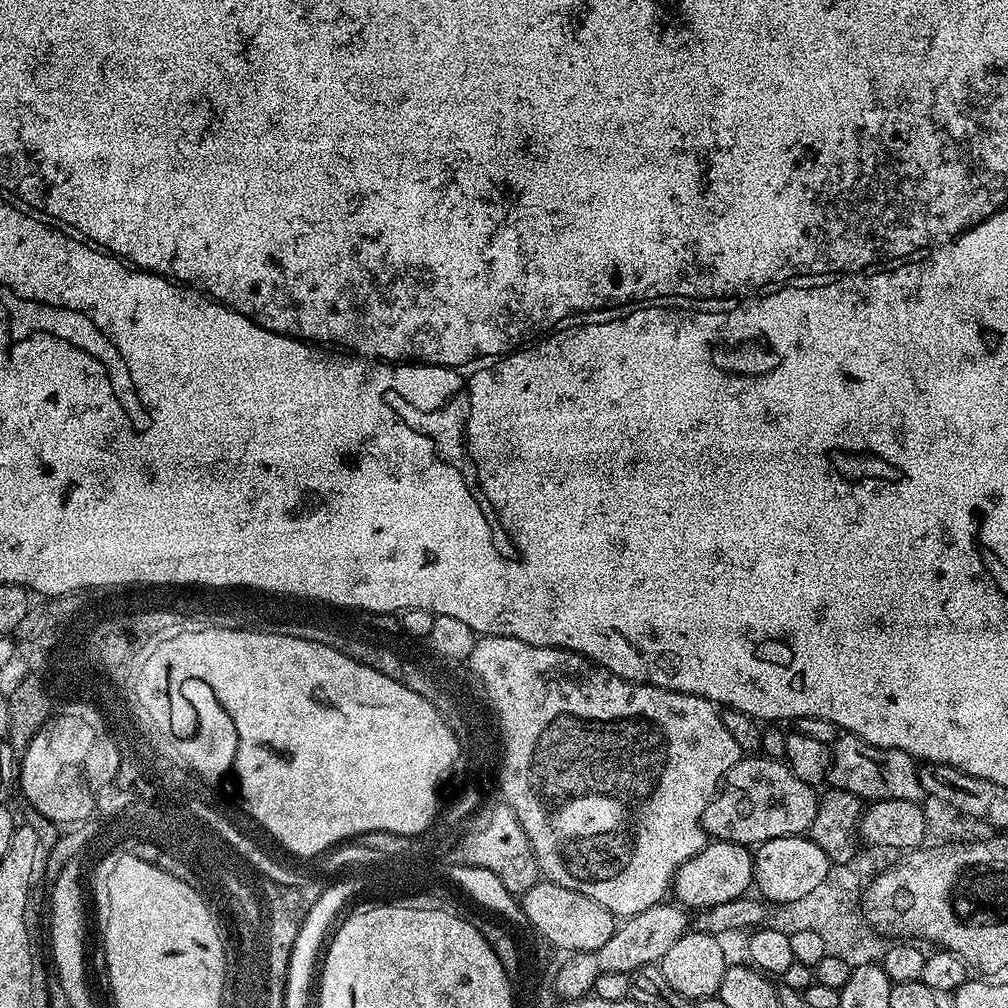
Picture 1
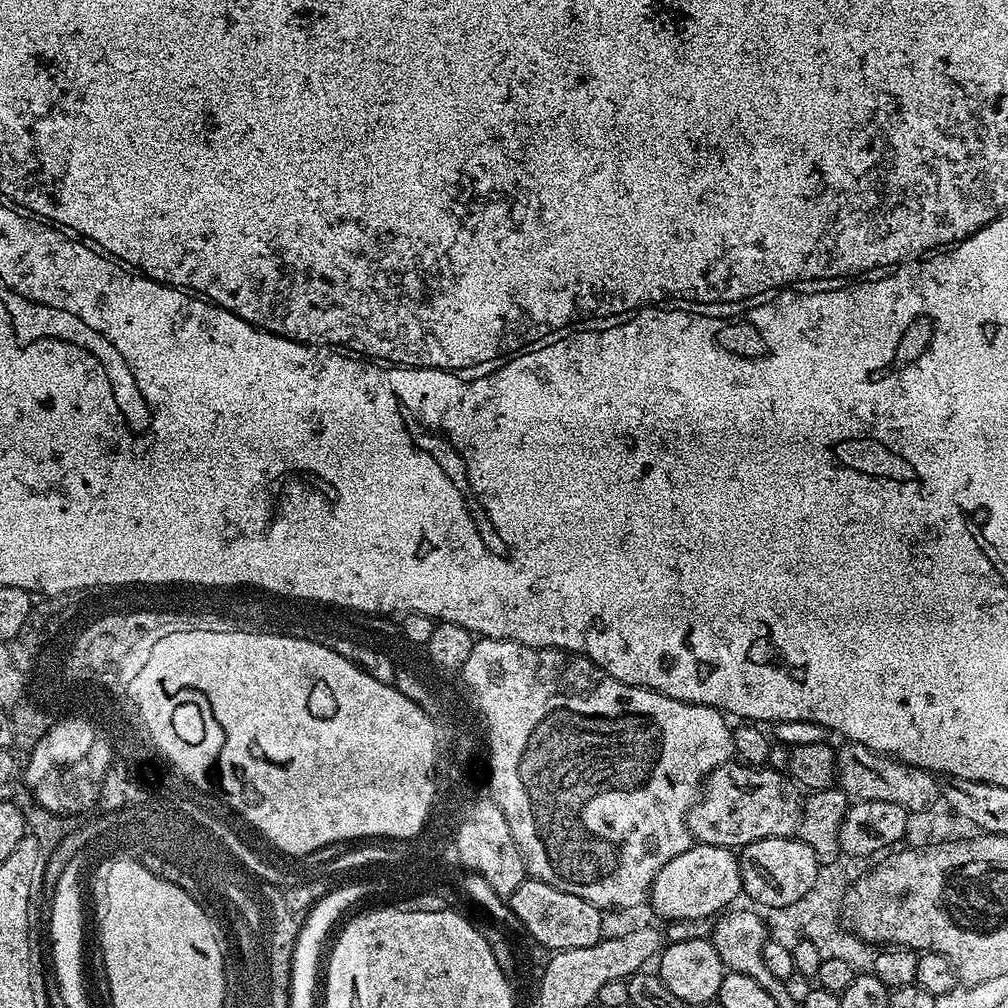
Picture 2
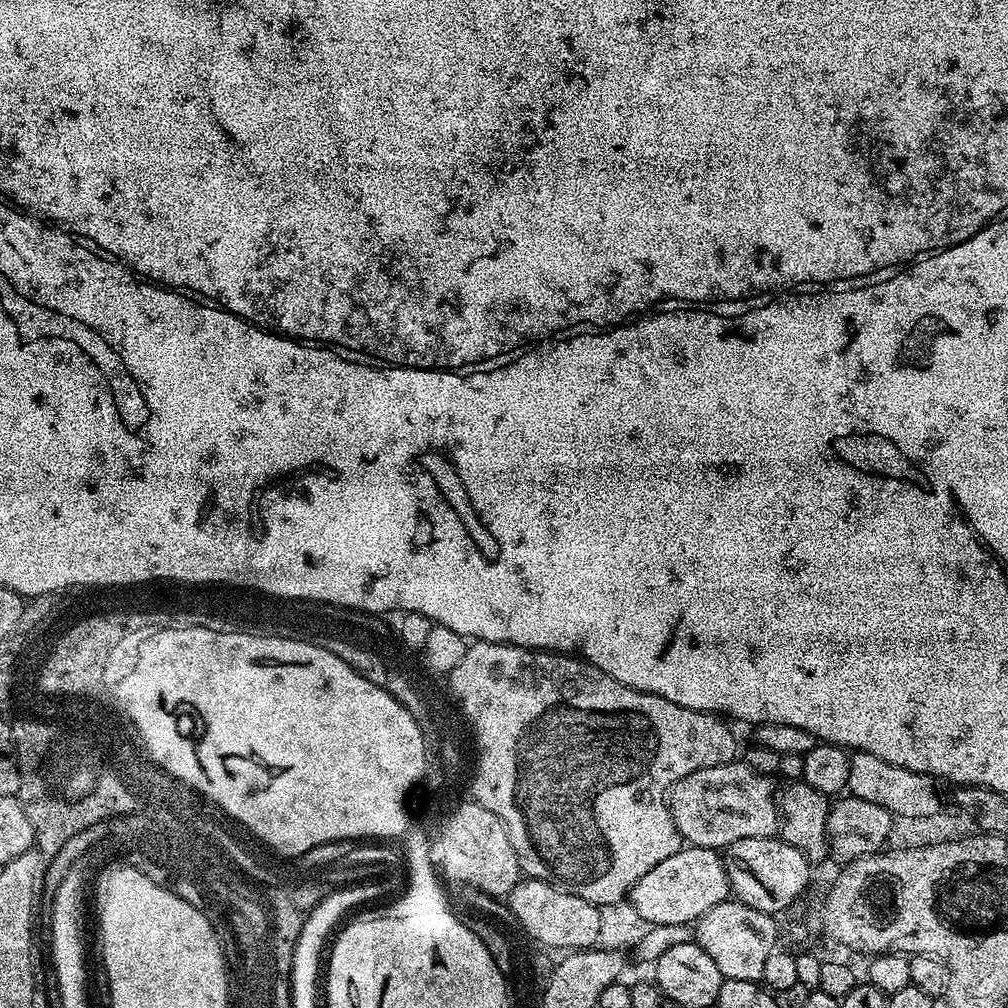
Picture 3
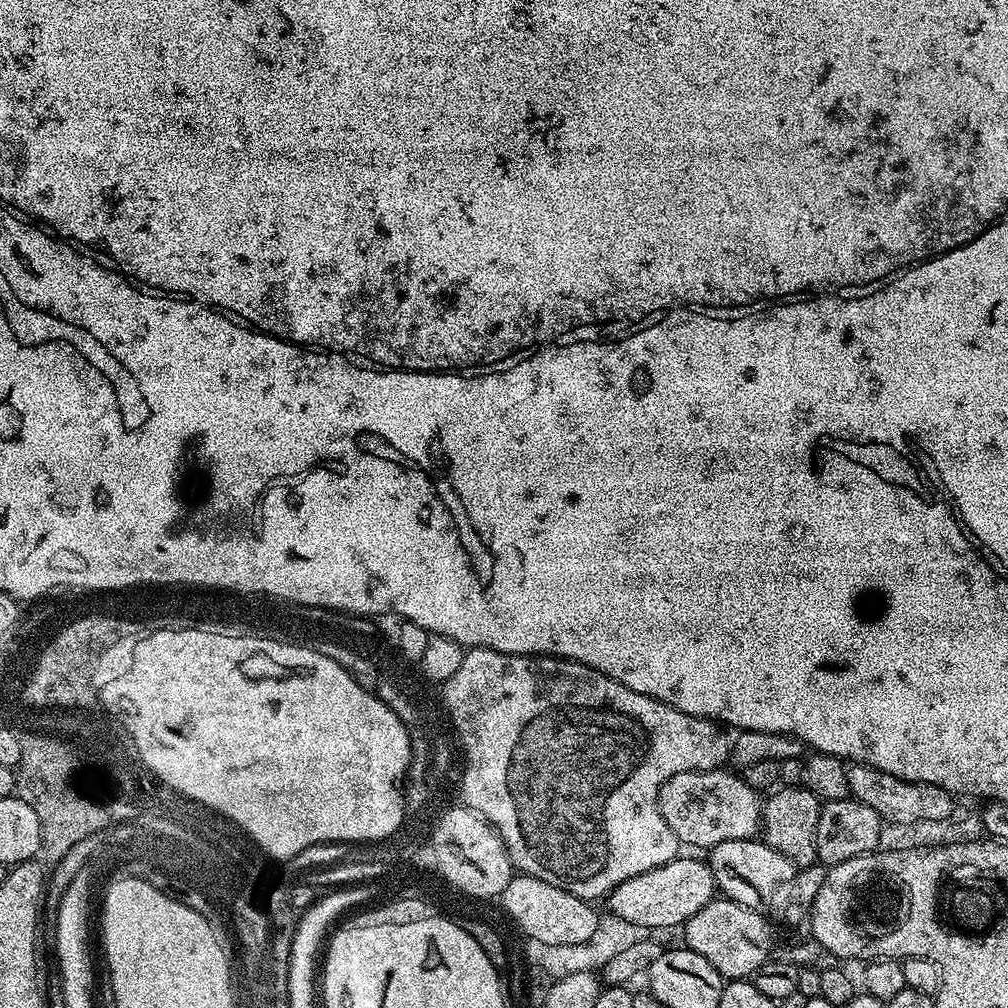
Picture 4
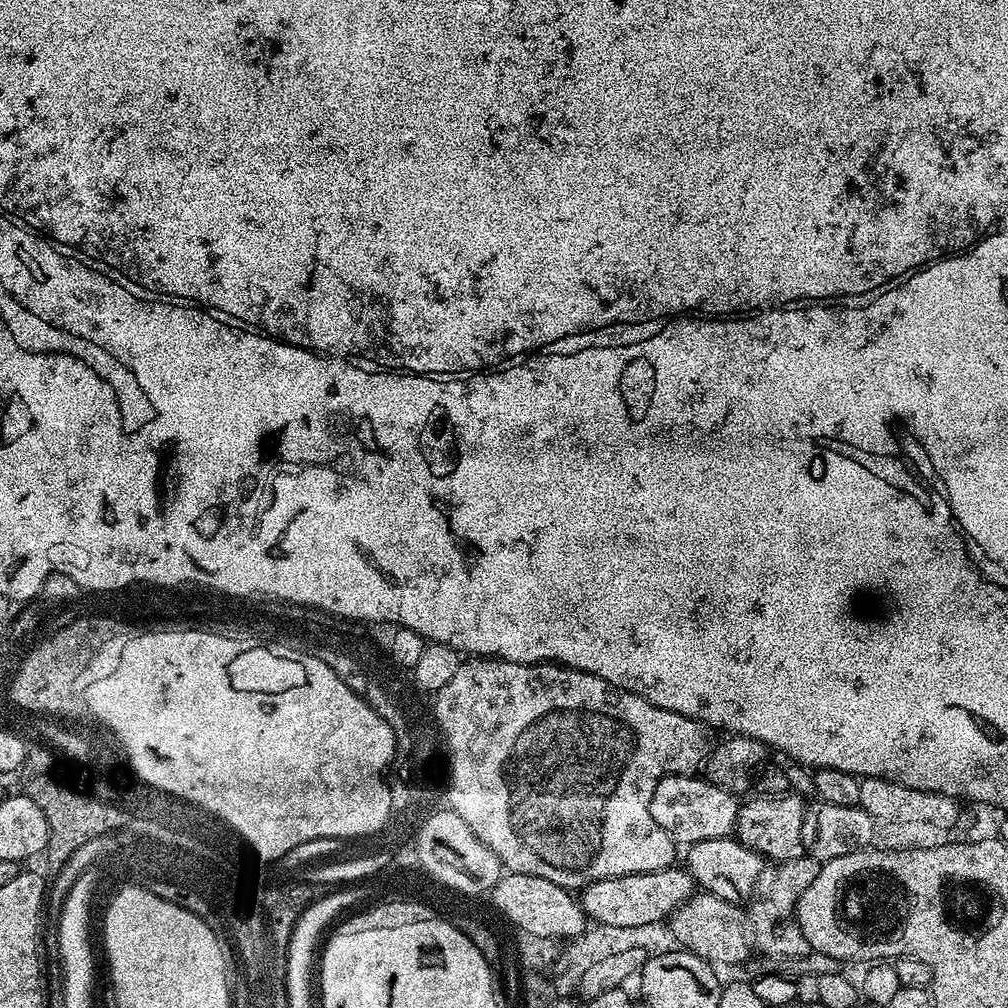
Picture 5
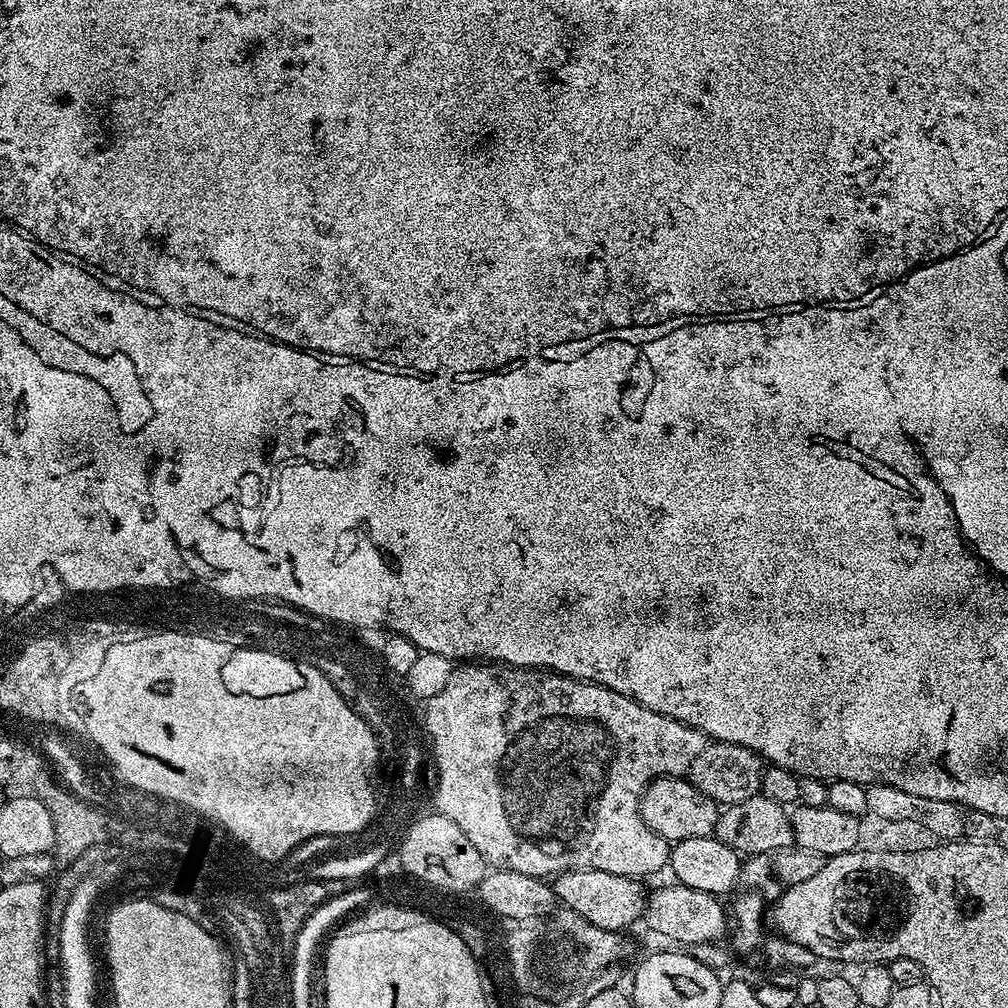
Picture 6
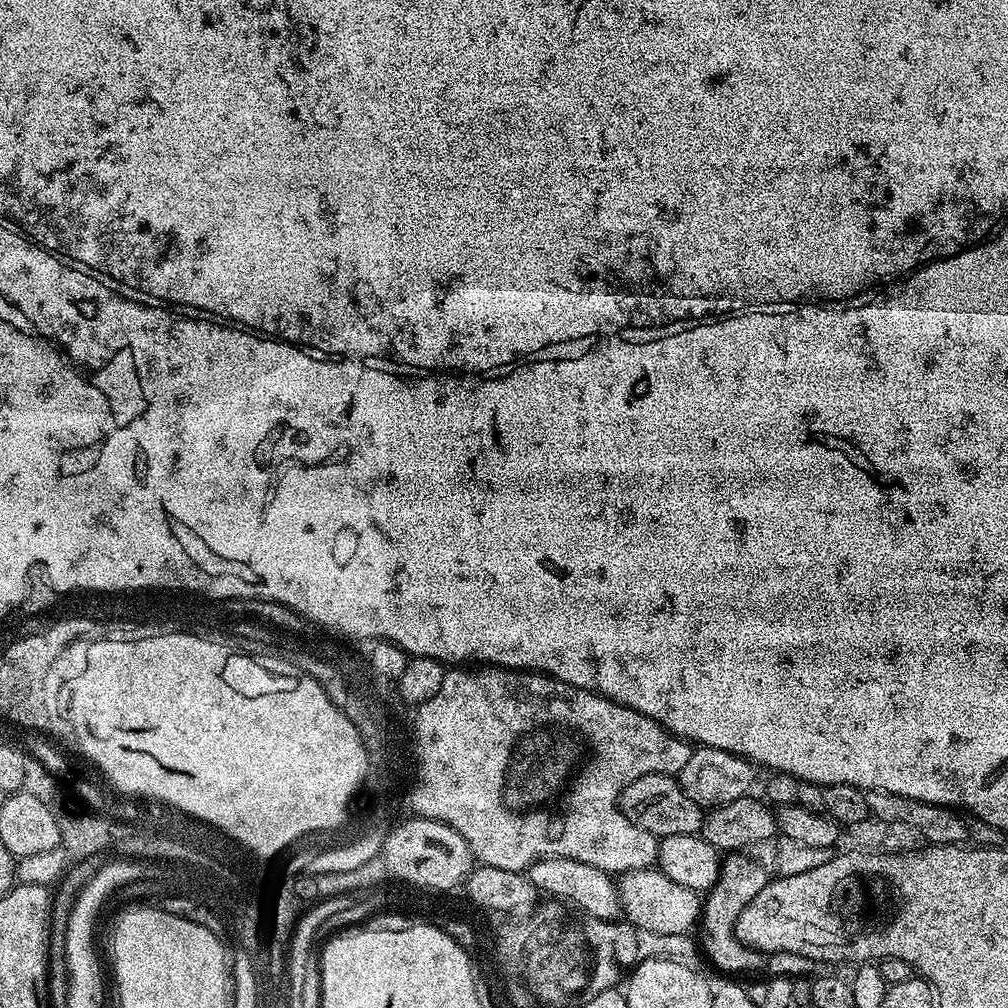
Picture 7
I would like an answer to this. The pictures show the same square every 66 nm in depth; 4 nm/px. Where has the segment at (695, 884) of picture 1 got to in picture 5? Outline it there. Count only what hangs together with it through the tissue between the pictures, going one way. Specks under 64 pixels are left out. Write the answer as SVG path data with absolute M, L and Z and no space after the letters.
M673 866L663 868L661 872L630 874L587 884L578 899L589 921L608 927L636 927L667 921L676 907L684 904L693 894L692 876L683 867Z

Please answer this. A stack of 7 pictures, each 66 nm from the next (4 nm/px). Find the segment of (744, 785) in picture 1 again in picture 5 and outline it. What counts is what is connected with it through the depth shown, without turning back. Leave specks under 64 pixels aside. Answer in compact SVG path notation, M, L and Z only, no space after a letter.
M689 774L687 776L664 776L654 786L654 798L650 798L650 818L672 835L680 846L691 846L714 838L728 838L735 833L736 819L741 801L737 793L722 790L722 786L707 778Z

